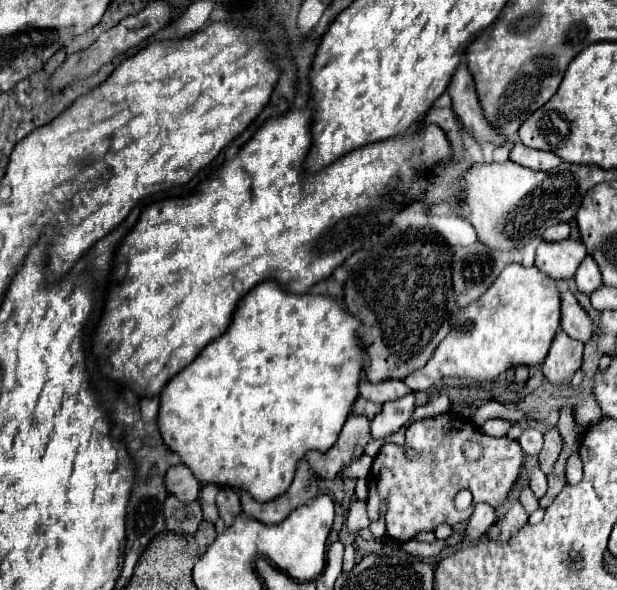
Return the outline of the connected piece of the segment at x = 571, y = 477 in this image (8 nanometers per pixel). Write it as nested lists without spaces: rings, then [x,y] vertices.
[[[573,453],[569,459],[567,459],[567,485],[575,485],[581,481],[583,477],[583,469],[581,469],[581,459],[579,459],[579,453]]]

